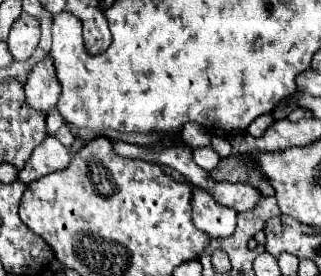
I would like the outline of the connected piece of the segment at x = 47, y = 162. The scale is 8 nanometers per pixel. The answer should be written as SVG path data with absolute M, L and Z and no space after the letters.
M48 136L42 144L38 144L30 156L30 160L26 162L26 166L19 172L19 180L28 184L50 174L56 170L64 170L70 162L70 158L82 148L82 142L74 142L74 146L68 150L64 148L54 136Z

